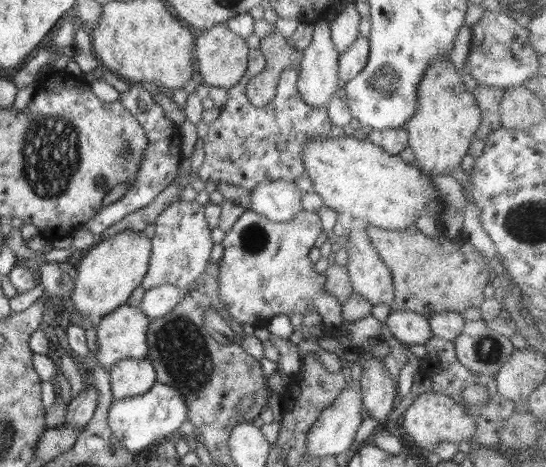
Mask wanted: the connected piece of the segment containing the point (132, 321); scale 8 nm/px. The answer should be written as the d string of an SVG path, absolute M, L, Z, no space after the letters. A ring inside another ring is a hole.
M127 303L119 307L119 309L111 311L111 314L101 318L99 326L96 327L98 348L94 355L90 351L84 357L83 366L87 369L88 373L92 374L94 372L94 365L96 363L100 363L103 367L110 369L119 360L145 358L148 352L147 329L149 329L151 320L145 312L139 310L139 307L131 307Z

